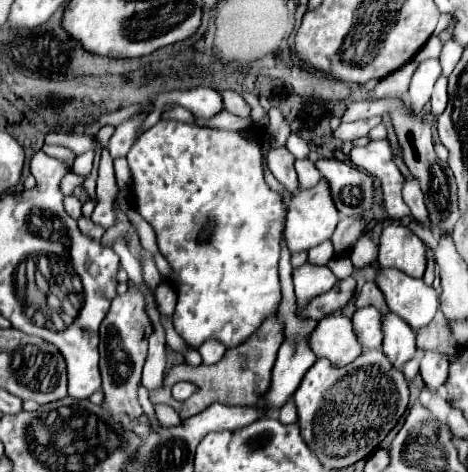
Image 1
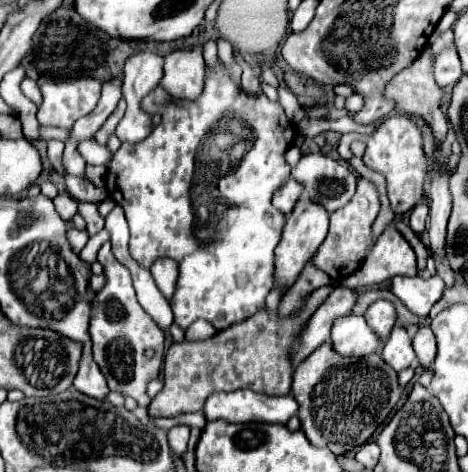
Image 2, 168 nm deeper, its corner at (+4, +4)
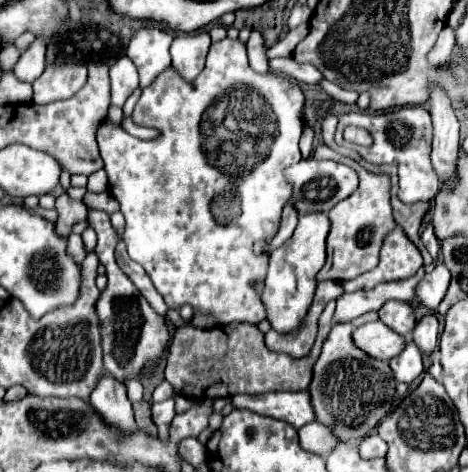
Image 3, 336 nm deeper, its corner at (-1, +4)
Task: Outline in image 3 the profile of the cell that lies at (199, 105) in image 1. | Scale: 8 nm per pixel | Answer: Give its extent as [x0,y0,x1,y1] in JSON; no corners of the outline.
[170,31,210,81]

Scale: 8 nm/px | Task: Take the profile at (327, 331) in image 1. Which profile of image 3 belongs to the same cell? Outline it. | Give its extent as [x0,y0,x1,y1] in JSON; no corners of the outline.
[352,321,406,361]

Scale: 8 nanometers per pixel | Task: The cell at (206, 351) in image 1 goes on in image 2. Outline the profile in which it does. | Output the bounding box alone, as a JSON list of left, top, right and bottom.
[185,321,217,341]

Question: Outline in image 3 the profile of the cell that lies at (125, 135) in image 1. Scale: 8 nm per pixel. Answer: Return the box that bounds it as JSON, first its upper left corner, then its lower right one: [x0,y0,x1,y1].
[126,25,172,89]

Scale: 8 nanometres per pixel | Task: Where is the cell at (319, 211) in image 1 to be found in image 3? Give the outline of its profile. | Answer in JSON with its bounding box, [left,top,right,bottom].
[262,215,330,335]

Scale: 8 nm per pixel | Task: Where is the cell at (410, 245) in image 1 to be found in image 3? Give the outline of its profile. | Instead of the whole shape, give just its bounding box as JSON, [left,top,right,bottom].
[344,227,424,293]

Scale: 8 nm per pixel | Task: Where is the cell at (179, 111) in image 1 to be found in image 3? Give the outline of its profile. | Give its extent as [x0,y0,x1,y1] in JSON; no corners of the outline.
[122,119,159,139]

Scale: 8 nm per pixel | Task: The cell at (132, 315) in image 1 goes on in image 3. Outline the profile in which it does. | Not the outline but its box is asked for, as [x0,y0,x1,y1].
[88,209,170,381]

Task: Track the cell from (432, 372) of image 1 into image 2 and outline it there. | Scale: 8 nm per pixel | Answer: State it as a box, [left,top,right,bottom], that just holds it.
[413,327,437,369]

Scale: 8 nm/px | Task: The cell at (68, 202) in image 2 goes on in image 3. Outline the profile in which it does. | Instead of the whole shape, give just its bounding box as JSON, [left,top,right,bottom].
[54,193,88,239]

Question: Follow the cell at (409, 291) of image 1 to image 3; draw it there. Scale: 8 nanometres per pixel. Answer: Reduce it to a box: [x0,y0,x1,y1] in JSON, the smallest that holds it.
[418,263,450,309]

